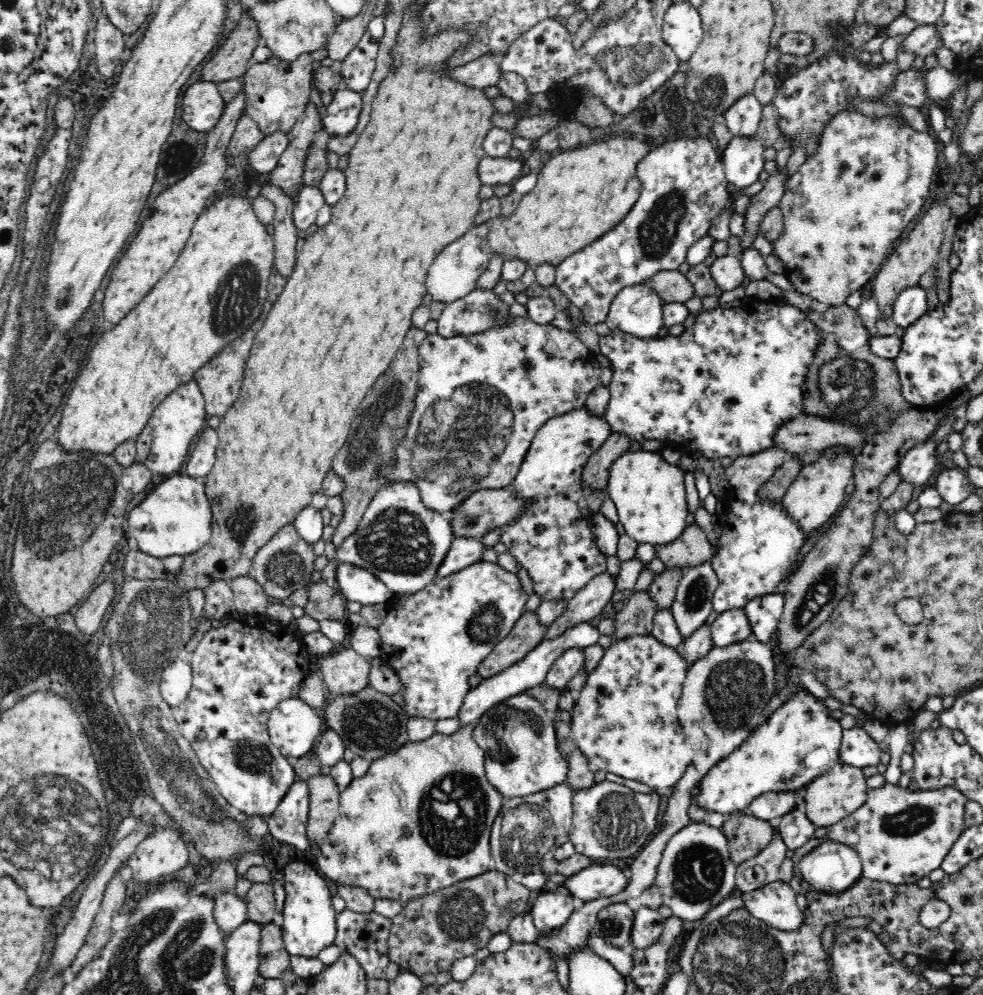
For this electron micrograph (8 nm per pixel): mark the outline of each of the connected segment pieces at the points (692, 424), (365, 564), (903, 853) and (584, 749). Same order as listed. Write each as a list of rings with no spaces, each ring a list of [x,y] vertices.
[[[758,304],[756,308],[752,308],[752,312],[746,312],[746,310],[740,310],[740,308],[726,308],[724,310],[722,307],[718,308],[718,310],[713,309],[712,312],[704,312],[703,310],[696,313],[695,322],[692,328],[685,328],[683,332],[678,336],[672,336],[668,334],[662,338],[657,337],[654,339],[645,339],[638,338],[637,336],[622,332],[622,330],[618,328],[609,328],[607,333],[605,330],[600,332],[598,336],[600,352],[608,357],[611,362],[610,369],[612,370],[612,378],[610,384],[608,384],[607,389],[609,390],[609,403],[603,414],[603,418],[607,421],[607,423],[611,426],[612,432],[620,432],[628,435],[630,440],[638,440],[644,442],[645,440],[660,440],[662,442],[668,442],[675,449],[682,452],[682,455],[692,455],[693,453],[699,452],[708,459],[719,460],[723,457],[730,457],[730,459],[736,460],[736,458],[740,458],[740,456],[748,457],[752,456],[752,454],[758,454],[758,452],[762,450],[768,450],[768,448],[774,448],[773,438],[774,434],[776,434],[776,430],[780,428],[785,422],[796,418],[799,414],[803,414],[803,388],[805,387],[805,382],[807,379],[807,372],[809,366],[812,364],[813,356],[816,350],[816,347],[819,345],[821,341],[819,330],[814,326],[814,323],[806,316],[805,311],[802,309],[798,309],[798,307],[788,306],[788,304],[784,304],[784,306],[778,306],[778,304]]]
[[[392,482],[369,502],[356,531],[337,548],[336,559],[369,570],[396,598],[419,592],[433,582],[454,538],[450,522],[424,505],[414,482]]]
[[[884,783],[880,788],[868,789],[866,802],[858,810],[829,827],[825,836],[814,837],[804,846],[796,848],[792,859],[796,863],[802,856],[818,847],[820,842],[831,840],[850,846],[858,853],[862,861],[862,877],[893,885],[916,883],[924,876],[928,876],[935,868],[941,868],[944,857],[966,829],[964,828],[964,804],[967,801],[959,790],[951,786],[940,790],[911,791],[908,787],[902,788],[898,784]]]
[[[652,634],[617,638],[605,650],[570,710],[572,738],[594,771],[606,770],[628,780],[637,780],[658,792],[669,791],[680,780],[694,753],[689,746],[686,748],[687,738],[682,734],[677,713],[688,668],[680,649],[666,646]]]

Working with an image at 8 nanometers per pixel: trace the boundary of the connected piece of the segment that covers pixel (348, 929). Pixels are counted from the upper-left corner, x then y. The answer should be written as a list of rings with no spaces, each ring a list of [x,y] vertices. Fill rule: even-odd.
[[[344,909],[337,913],[337,934],[334,945],[343,953],[354,956],[360,967],[366,972],[367,978],[385,979],[389,960],[388,938],[392,927],[392,919],[384,917],[375,911],[367,913]]]

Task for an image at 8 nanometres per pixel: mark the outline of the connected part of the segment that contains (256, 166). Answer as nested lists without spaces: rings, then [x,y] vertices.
[[[277,130],[274,134],[268,134],[248,153],[249,165],[255,172],[268,173],[274,170],[278,160],[290,142],[290,136]]]

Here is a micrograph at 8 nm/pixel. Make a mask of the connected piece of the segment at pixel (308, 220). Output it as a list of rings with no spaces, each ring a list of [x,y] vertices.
[[[302,186],[294,200],[293,222],[303,234],[316,222],[318,210],[324,206],[325,198],[318,186]]]

